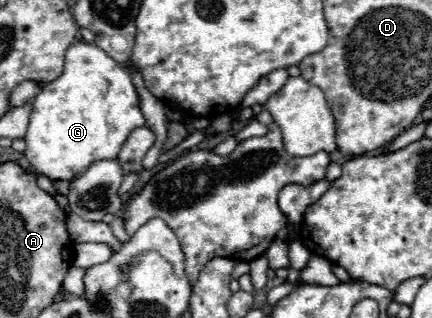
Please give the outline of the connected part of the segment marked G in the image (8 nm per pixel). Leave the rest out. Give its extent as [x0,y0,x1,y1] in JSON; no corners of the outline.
[24,41,144,181]

